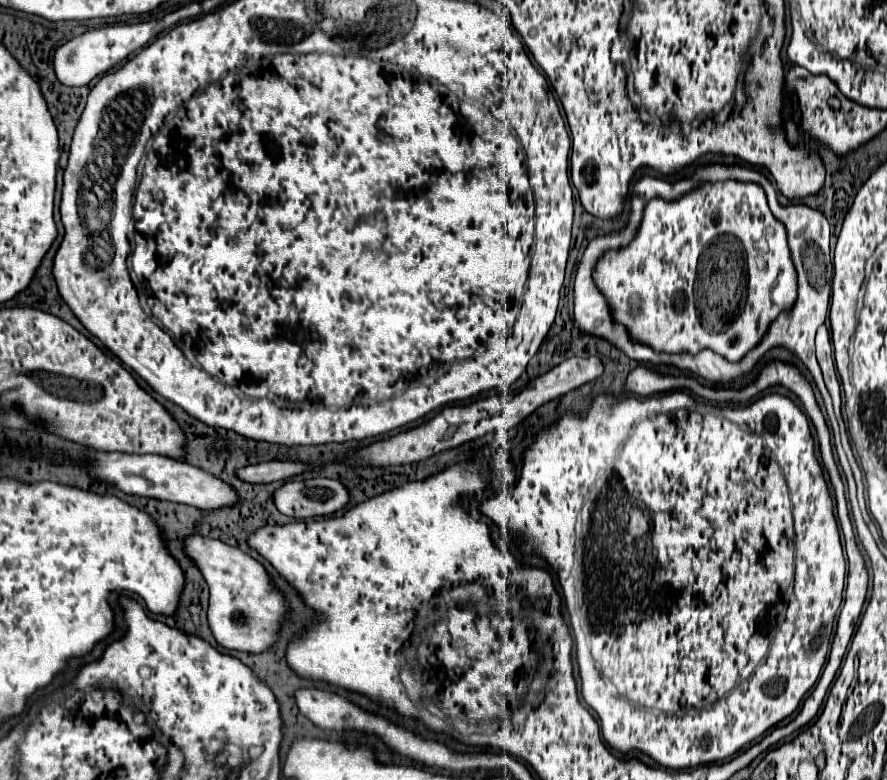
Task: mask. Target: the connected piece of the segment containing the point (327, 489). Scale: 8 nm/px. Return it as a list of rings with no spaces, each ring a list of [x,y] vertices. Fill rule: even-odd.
[[[295,479],[287,481],[275,493],[275,505],[281,513],[295,519],[327,517],[349,503],[349,489],[335,479]]]

